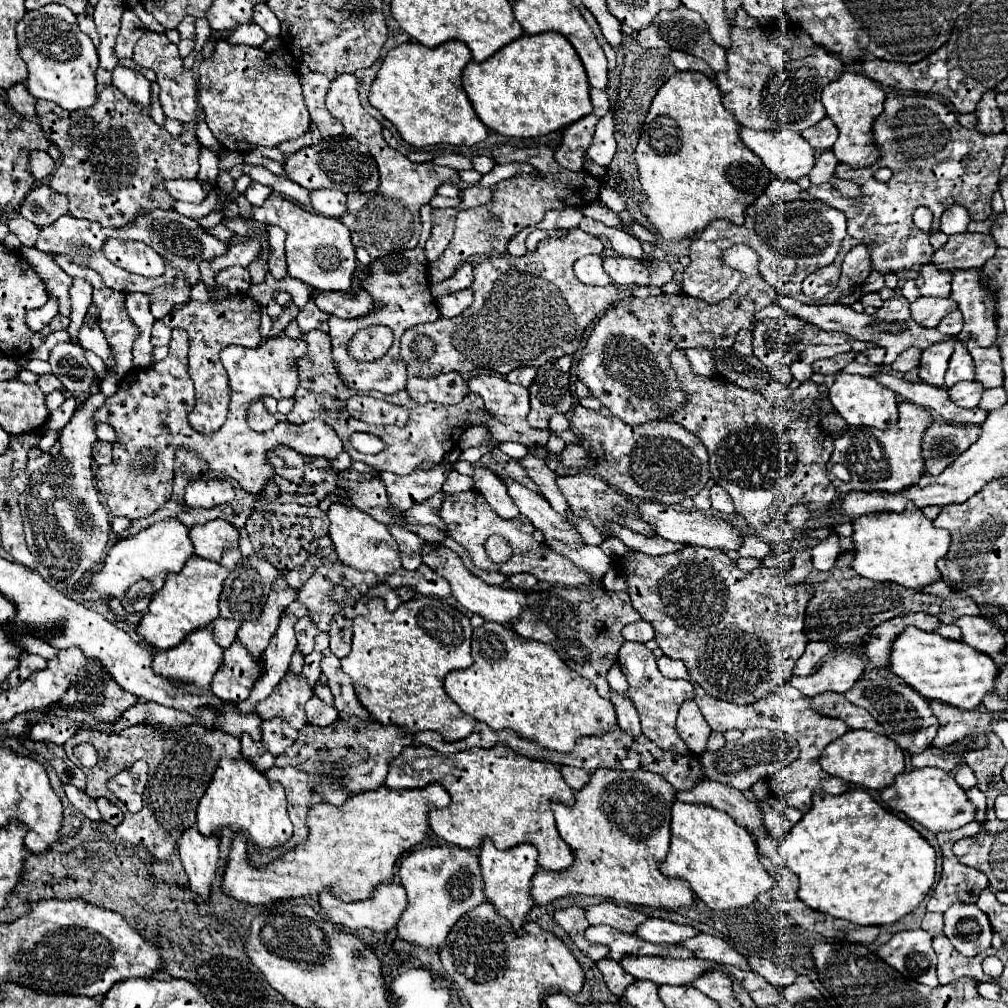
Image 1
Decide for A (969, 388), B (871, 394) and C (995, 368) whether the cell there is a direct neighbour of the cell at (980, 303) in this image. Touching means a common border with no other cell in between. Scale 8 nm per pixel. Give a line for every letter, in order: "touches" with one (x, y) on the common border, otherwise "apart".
A: apart
B: apart
C: touches (978, 344)

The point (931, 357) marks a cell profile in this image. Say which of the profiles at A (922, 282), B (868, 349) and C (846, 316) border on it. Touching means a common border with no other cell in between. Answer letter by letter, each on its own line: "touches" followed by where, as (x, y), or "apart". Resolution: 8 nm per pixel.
A: apart
B: apart
C: touches (937, 343)

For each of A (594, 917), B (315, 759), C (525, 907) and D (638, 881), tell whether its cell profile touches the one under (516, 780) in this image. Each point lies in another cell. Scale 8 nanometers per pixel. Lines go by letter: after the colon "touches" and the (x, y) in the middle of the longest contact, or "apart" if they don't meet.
A: apart
B: touches (436, 751)
C: touches (511, 847)
D: touches (560, 834)

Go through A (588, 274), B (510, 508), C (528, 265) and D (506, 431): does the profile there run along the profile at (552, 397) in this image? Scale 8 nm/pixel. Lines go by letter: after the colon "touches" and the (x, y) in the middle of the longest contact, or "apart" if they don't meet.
A: apart
B: apart
C: touches (554, 359)
D: touches (528, 414)

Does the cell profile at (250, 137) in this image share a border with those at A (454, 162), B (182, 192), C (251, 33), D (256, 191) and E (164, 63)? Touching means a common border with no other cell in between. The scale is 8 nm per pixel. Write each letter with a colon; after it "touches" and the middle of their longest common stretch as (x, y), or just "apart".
A: apart
B: apart
C: touches (239, 44)
D: apart
E: touches (197, 96)

